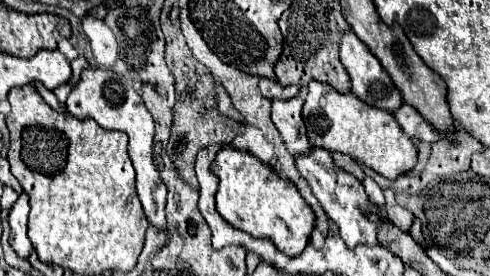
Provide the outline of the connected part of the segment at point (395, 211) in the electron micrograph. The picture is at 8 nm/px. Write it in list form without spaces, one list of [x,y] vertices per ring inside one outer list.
[[[395,204],[385,207],[388,218],[400,230],[409,233],[414,216],[405,208]]]

